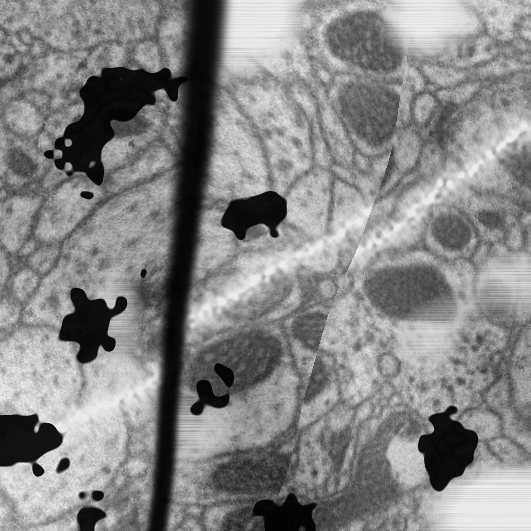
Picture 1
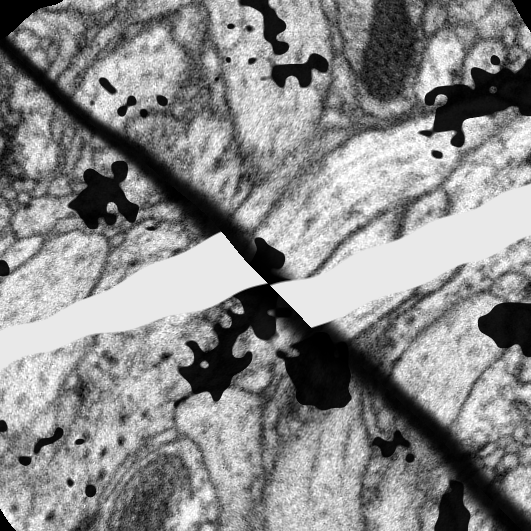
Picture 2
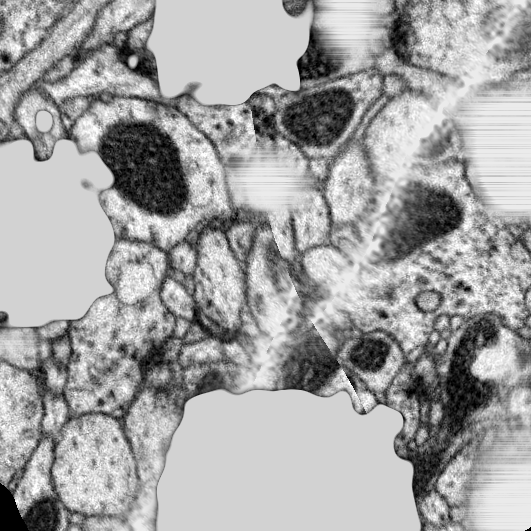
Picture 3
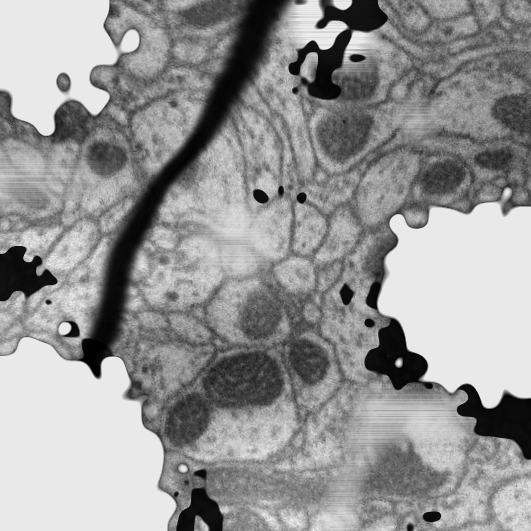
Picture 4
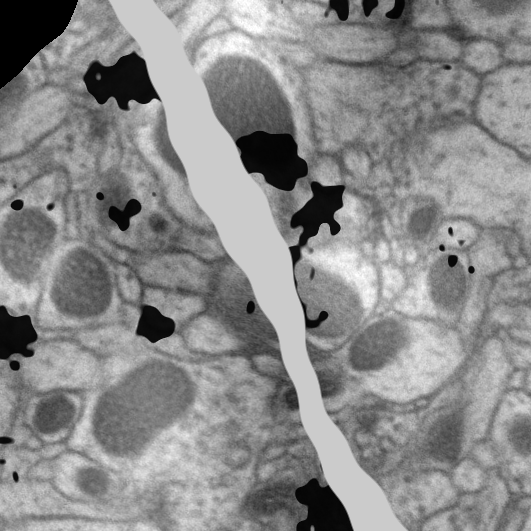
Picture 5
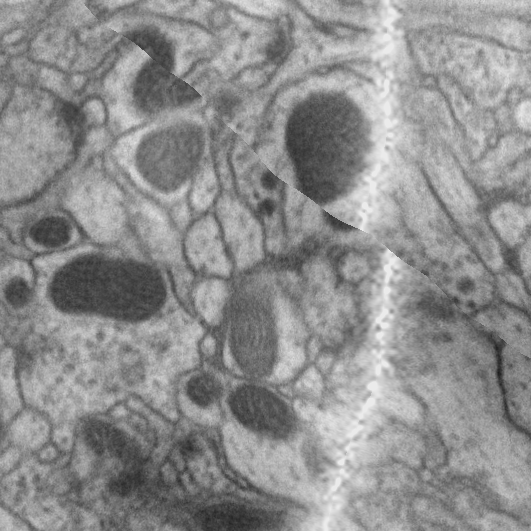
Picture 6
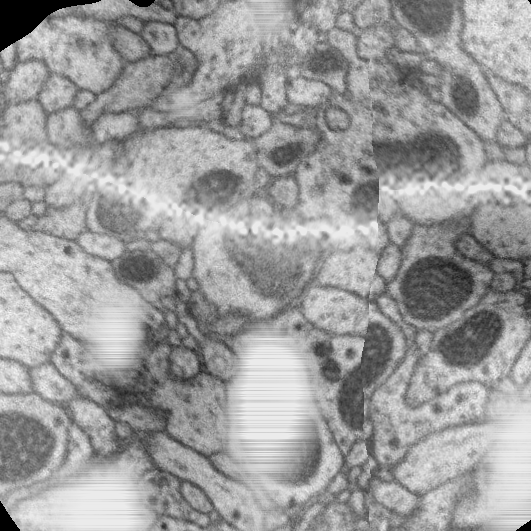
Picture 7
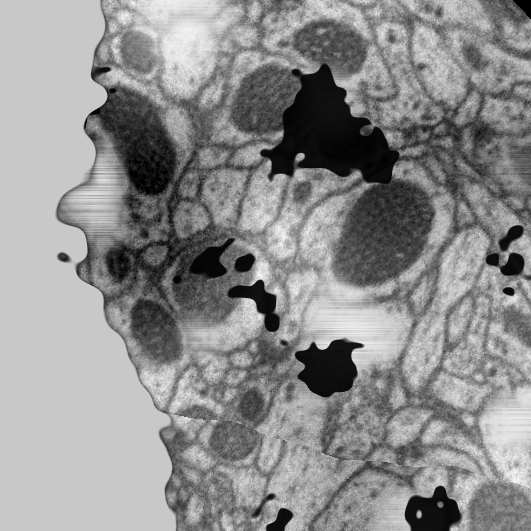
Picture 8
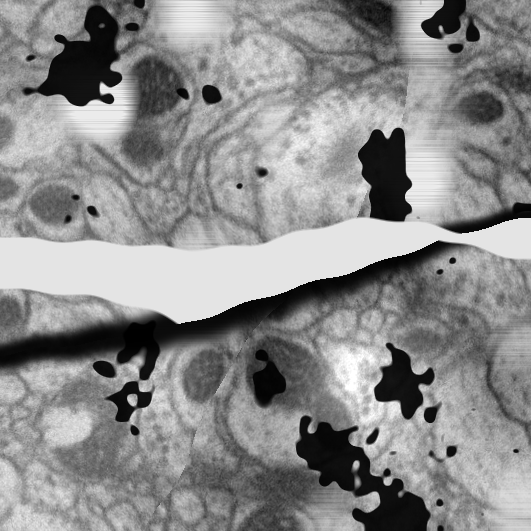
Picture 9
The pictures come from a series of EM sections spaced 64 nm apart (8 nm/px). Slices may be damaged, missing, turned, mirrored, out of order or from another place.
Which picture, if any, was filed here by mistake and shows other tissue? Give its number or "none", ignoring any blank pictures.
2

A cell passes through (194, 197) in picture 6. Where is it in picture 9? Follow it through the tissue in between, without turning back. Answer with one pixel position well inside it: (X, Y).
(232, 71)

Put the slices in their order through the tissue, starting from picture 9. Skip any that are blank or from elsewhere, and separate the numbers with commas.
9, 4, 1, 3, 6, 5, 8, 7

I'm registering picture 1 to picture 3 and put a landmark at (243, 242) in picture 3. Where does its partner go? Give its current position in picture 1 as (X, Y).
(254, 233)

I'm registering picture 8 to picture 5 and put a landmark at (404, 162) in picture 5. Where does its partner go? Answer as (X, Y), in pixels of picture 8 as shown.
(304, 394)

